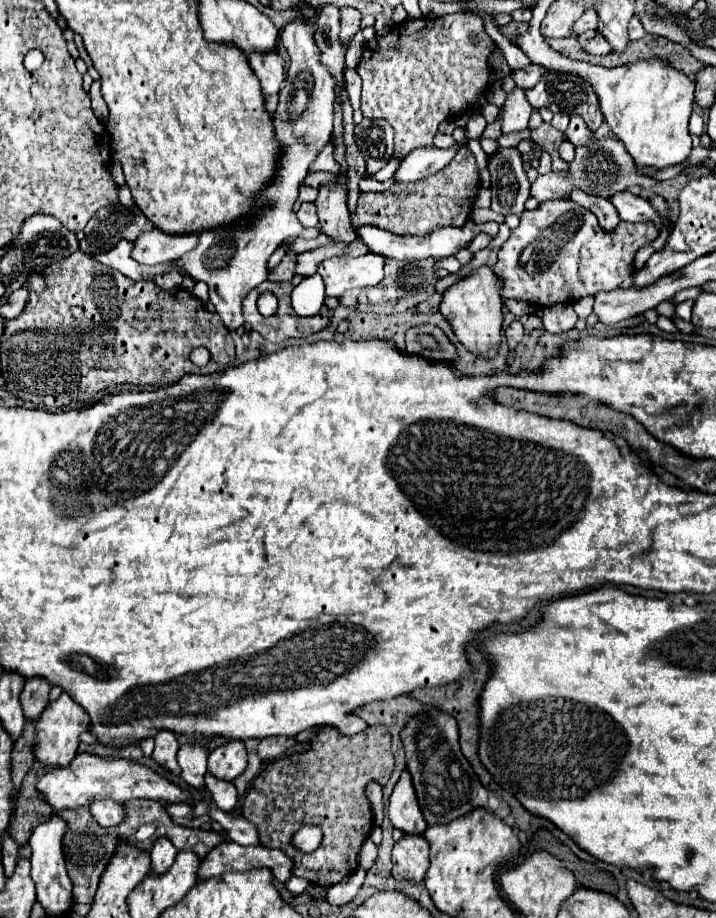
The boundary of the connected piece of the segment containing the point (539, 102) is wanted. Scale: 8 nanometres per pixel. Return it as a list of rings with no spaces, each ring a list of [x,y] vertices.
[[[545,74],[537,86],[525,90],[527,102],[533,108],[549,108],[551,112],[579,114],[587,122],[589,128],[597,130],[603,122],[597,96],[589,82],[579,76],[569,74]]]

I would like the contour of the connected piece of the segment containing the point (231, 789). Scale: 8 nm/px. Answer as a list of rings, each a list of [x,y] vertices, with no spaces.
[[[209,771],[205,774],[205,784],[215,800],[215,804],[225,810],[225,812],[231,812],[235,806],[237,806],[237,790],[231,782],[221,782],[217,780],[215,776],[209,774]]]

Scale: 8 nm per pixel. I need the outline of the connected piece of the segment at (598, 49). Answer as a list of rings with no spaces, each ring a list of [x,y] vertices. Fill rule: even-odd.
[[[595,30],[593,32],[583,32],[581,36],[577,36],[577,40],[583,46],[583,50],[587,50],[589,54],[603,56],[603,54],[611,52],[611,44],[599,32],[595,32]]]

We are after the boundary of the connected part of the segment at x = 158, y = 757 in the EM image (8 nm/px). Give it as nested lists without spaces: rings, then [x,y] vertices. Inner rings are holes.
[[[161,730],[157,736],[155,736],[155,750],[153,750],[153,760],[167,768],[169,772],[173,774],[179,774],[179,764],[177,764],[177,750],[179,750],[179,744],[177,744],[177,738],[173,732],[169,730]]]

